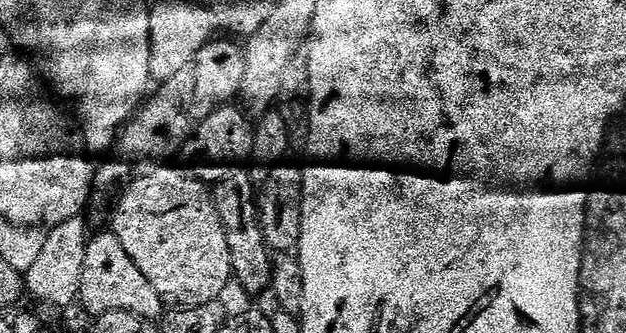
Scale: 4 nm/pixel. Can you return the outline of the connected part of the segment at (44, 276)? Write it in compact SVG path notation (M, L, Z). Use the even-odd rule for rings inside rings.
M84 215L73 217L56 225L44 237L43 249L31 268L24 273L26 293L47 306L67 308L79 299L87 239L87 222Z

